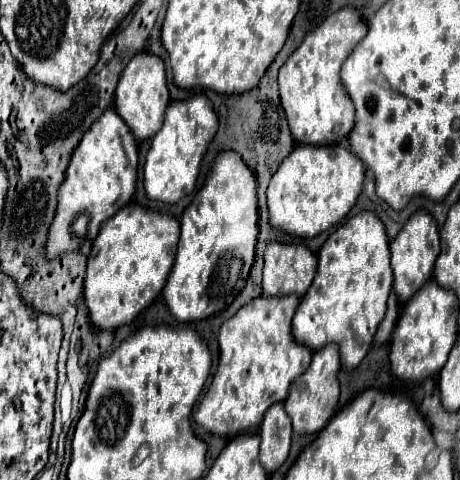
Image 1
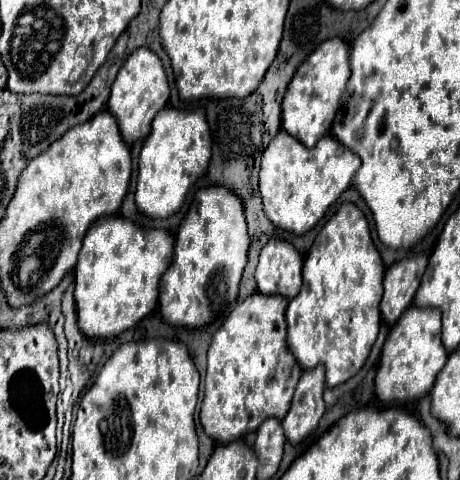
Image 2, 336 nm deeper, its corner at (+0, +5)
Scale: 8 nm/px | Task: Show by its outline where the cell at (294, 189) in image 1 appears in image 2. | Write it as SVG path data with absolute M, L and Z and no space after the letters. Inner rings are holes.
M280 130L262 156L260 196L264 212L274 226L292 234L306 234L350 186L358 168L360 158L334 136L324 136L314 148L306 148L294 136Z

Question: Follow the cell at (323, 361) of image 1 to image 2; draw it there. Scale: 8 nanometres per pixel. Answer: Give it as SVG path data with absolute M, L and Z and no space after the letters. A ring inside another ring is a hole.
M316 366L302 372L292 398L292 408L282 420L284 436L292 446L298 446L312 430L316 430L324 414L324 388L324 366Z

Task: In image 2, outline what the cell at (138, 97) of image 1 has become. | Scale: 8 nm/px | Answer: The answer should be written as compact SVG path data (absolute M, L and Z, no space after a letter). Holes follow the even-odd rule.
M138 48L136 52L132 52L124 66L118 70L108 98L108 112L118 120L120 136L126 144L134 144L136 140L144 140L148 136L152 120L166 106L168 96L170 88L160 58L148 48Z

